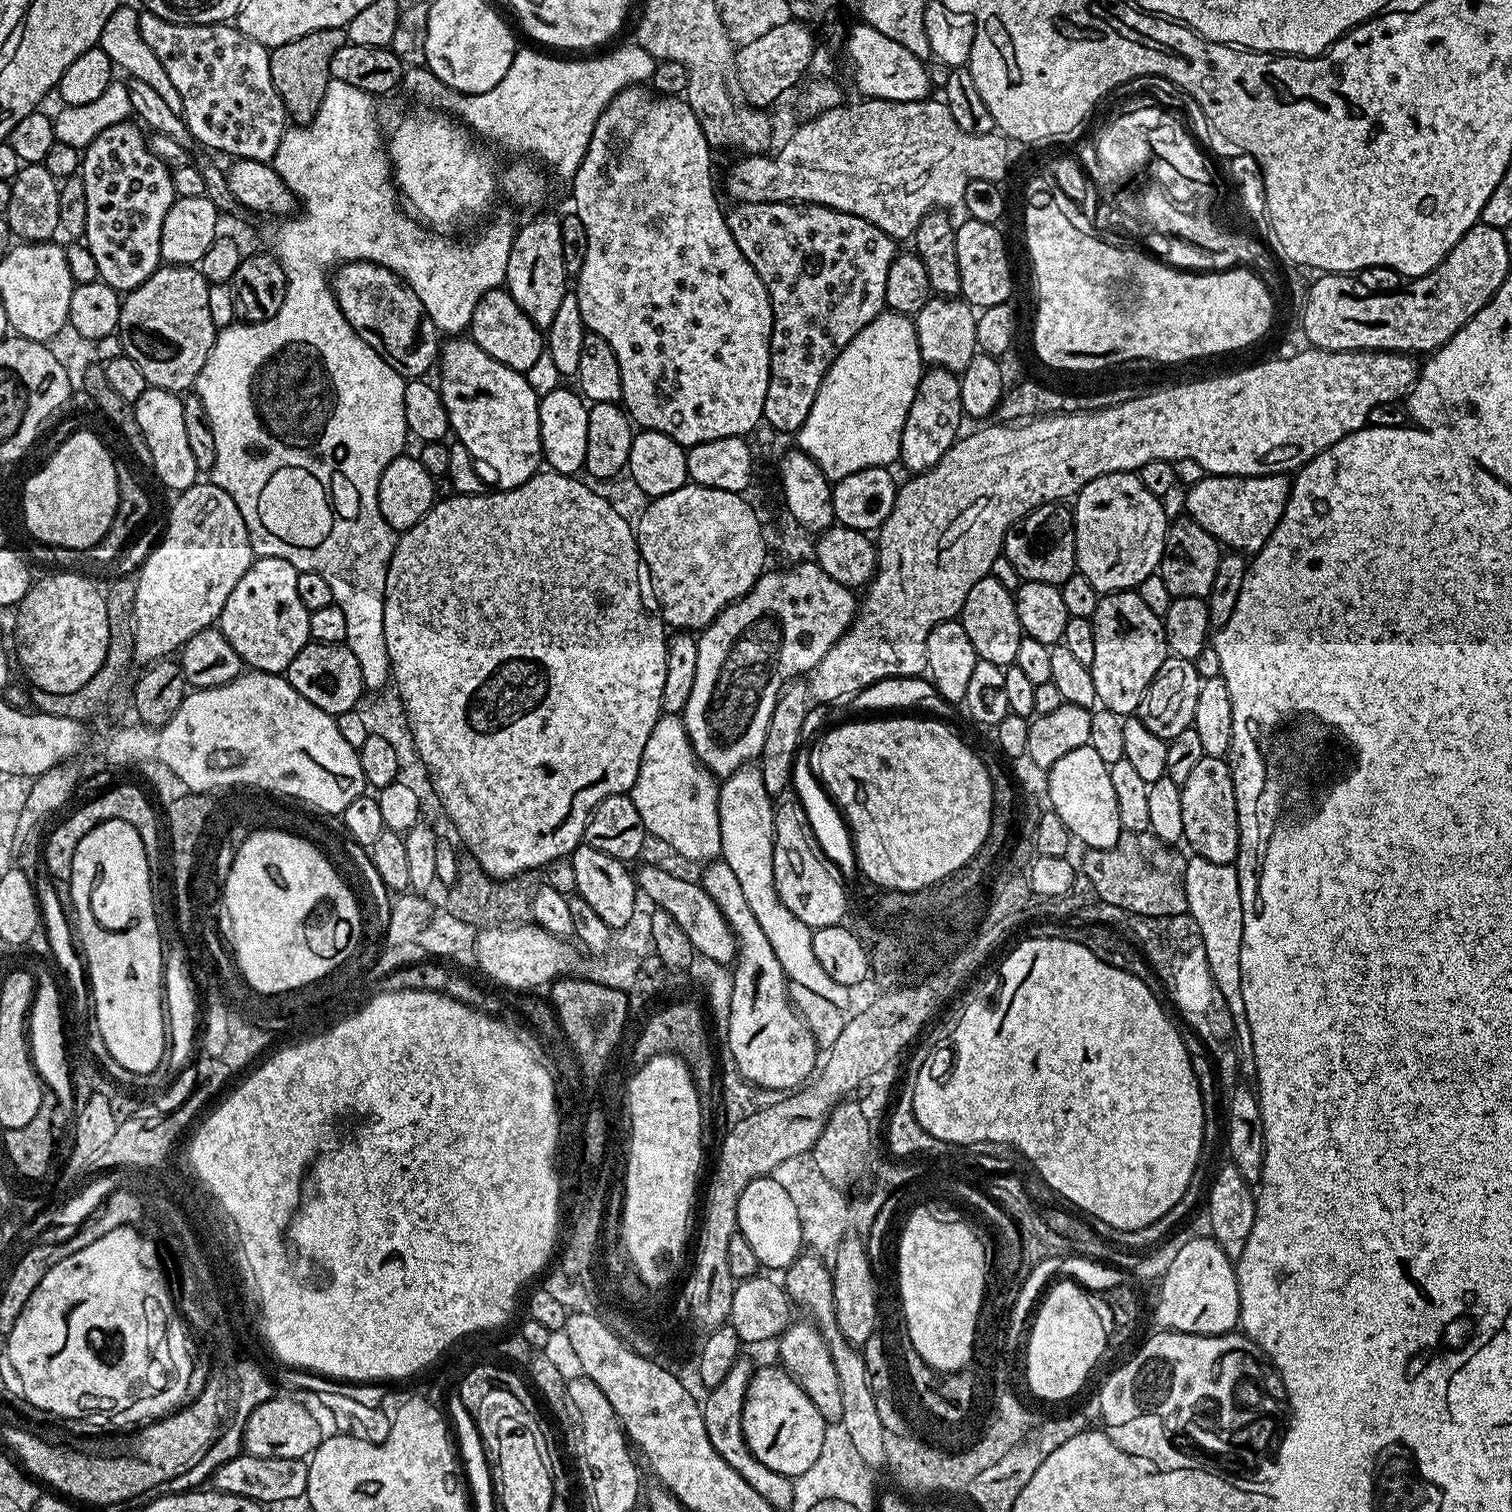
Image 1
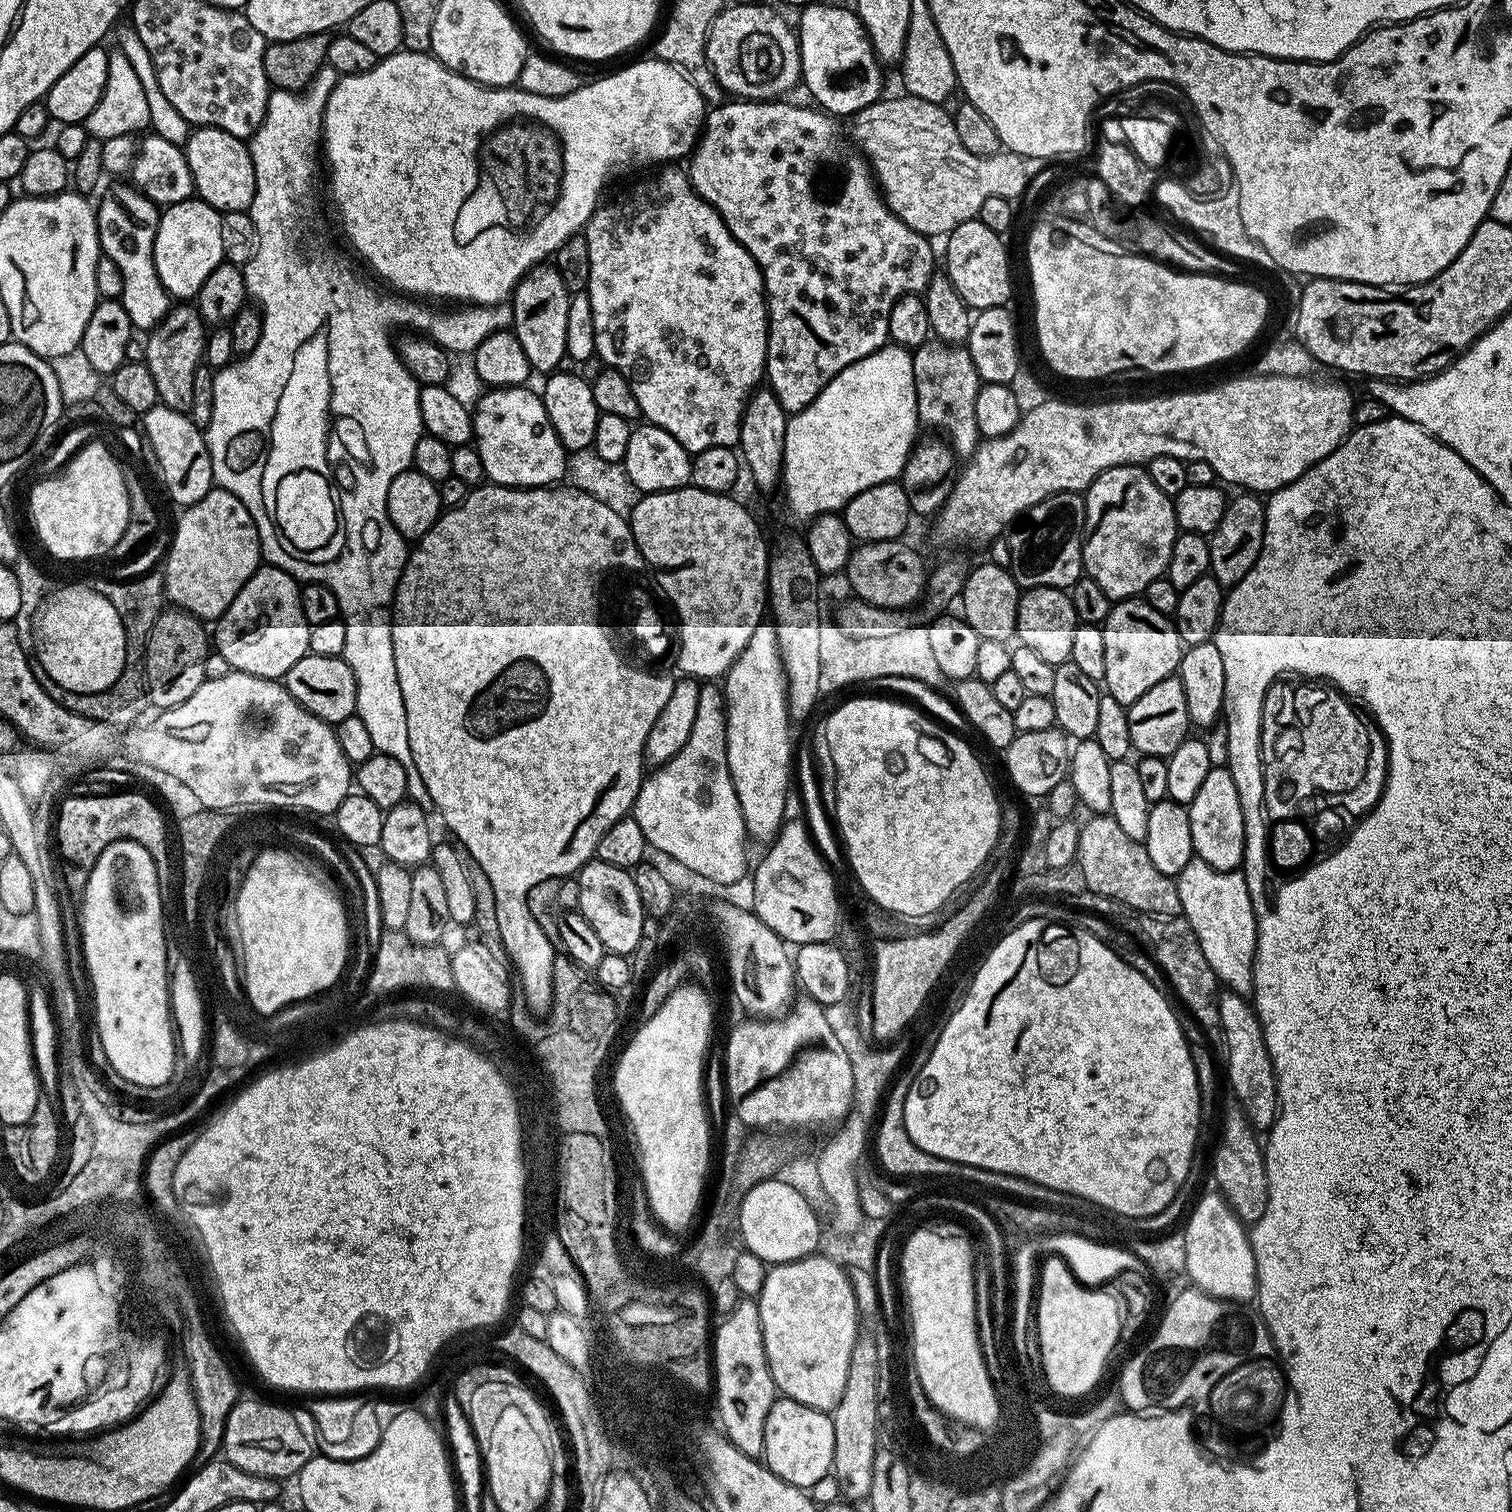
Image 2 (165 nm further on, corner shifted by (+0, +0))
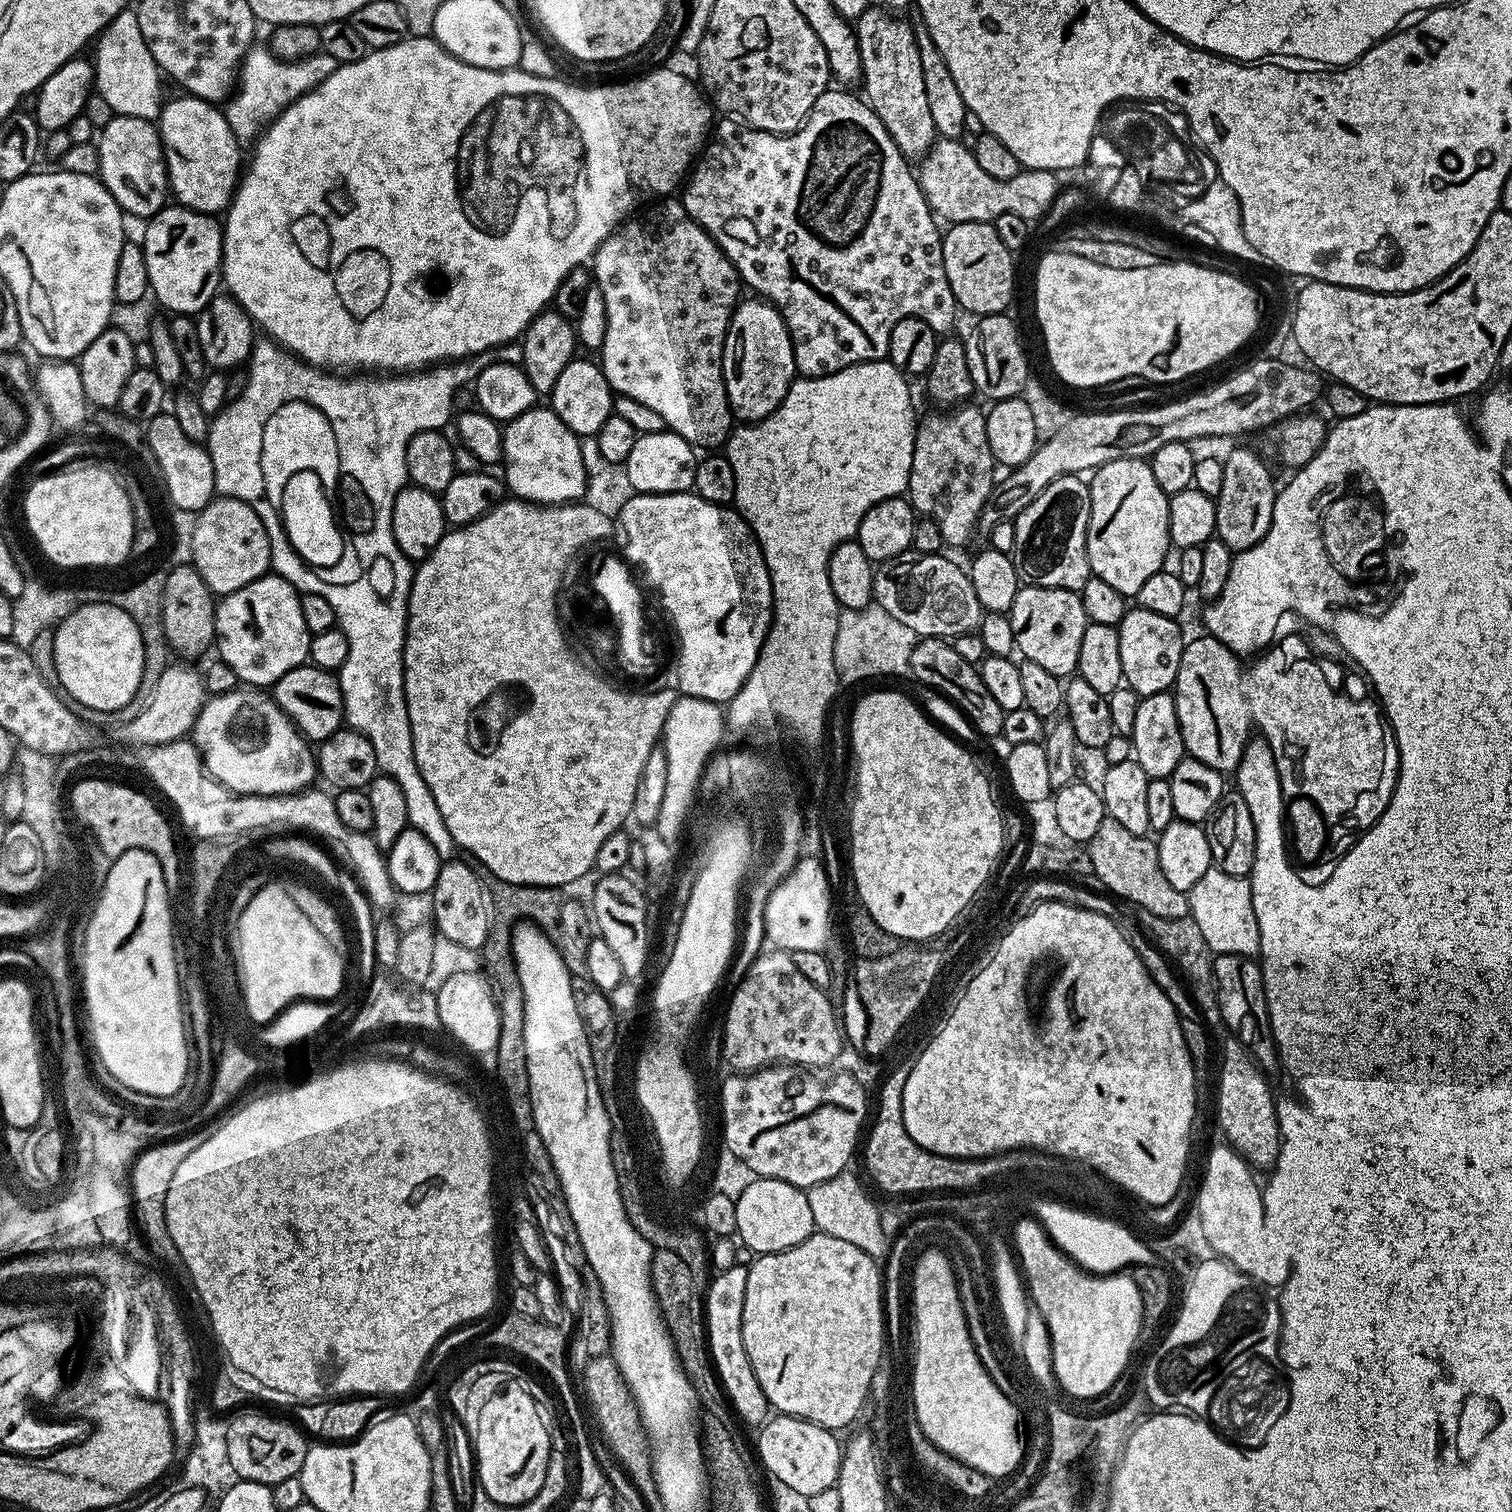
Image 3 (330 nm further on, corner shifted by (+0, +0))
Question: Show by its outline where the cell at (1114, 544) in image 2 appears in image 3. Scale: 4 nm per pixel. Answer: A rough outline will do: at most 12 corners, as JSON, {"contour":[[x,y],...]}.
{"contour":[[1127,456],[1090,476],[1091,575],[1135,598],[1170,553],[1168,497]]}

